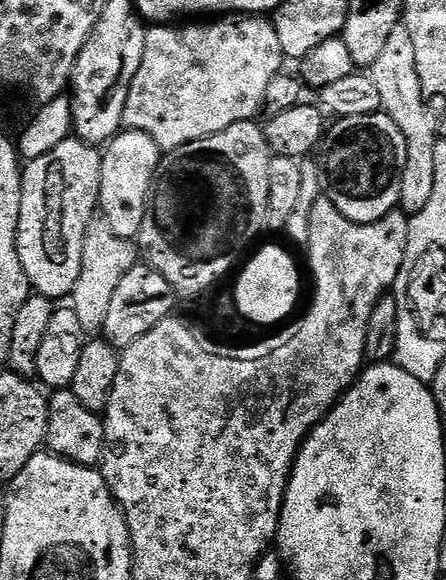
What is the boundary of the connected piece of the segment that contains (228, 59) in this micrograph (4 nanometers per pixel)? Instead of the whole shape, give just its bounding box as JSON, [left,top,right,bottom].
[122,16,284,152]

